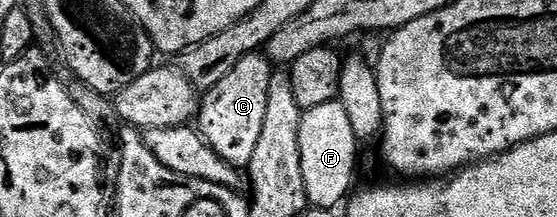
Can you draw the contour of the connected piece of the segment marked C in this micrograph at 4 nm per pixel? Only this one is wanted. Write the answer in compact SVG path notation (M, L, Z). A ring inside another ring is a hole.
M263 53L242 56L238 65L213 90L203 95L194 119L200 134L232 166L246 168L254 156L258 136L262 136L262 123L266 120L266 96L274 66Z

